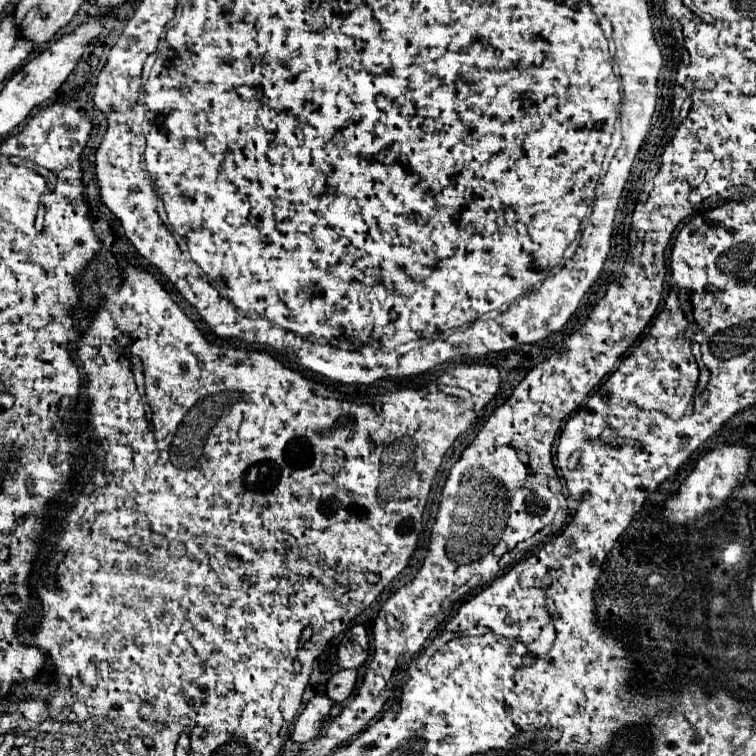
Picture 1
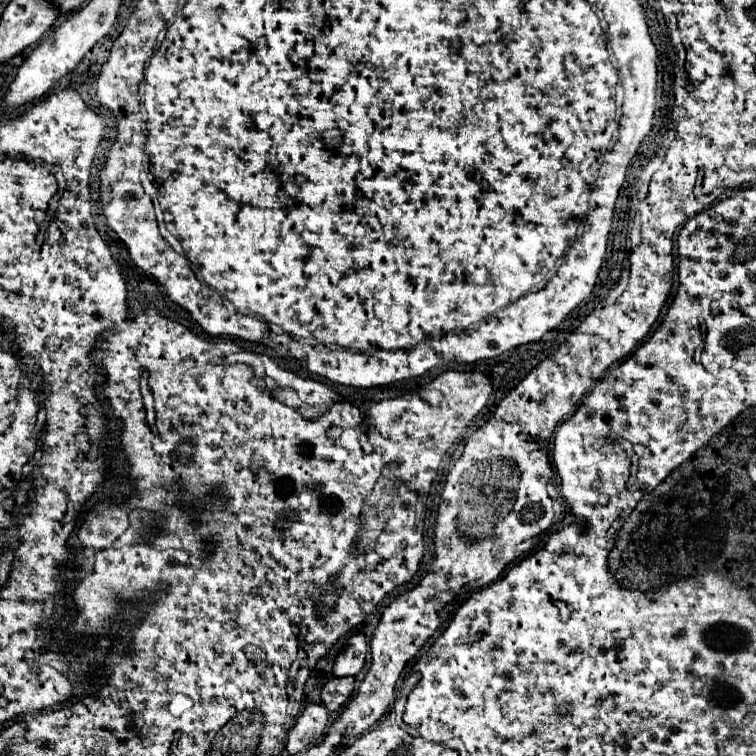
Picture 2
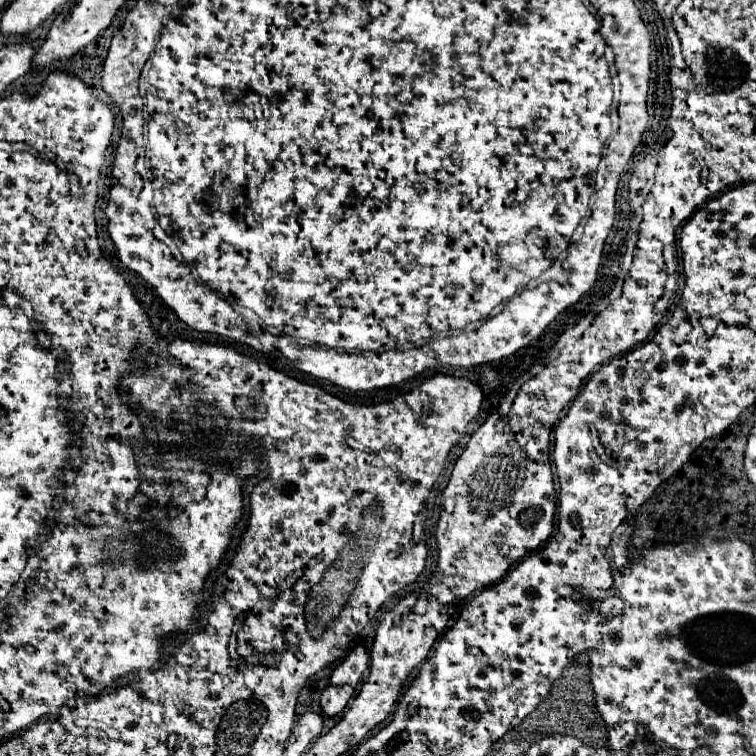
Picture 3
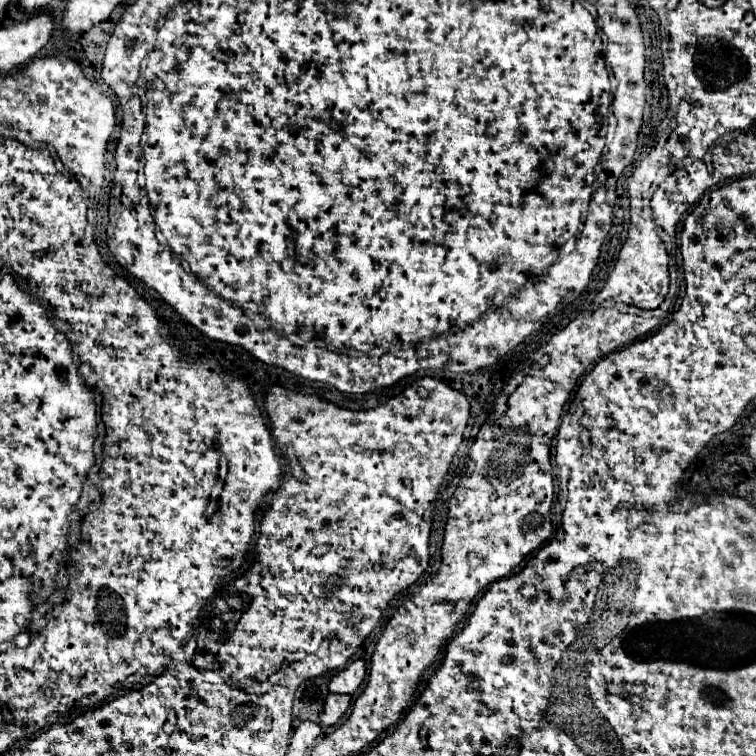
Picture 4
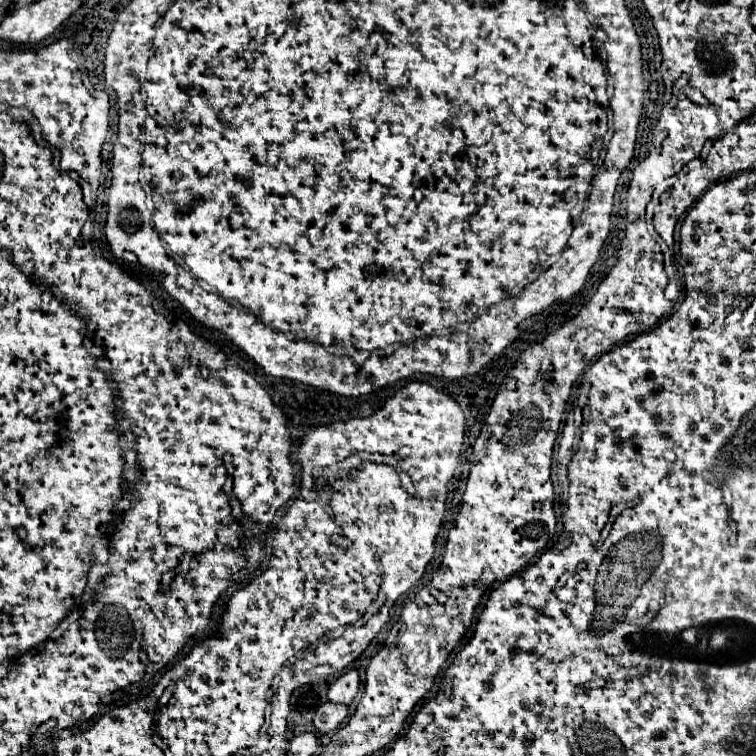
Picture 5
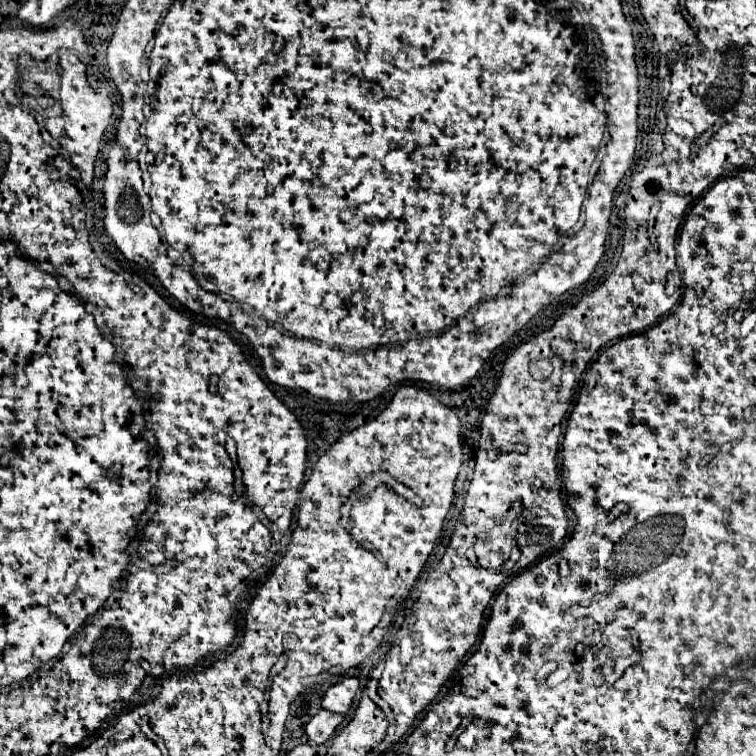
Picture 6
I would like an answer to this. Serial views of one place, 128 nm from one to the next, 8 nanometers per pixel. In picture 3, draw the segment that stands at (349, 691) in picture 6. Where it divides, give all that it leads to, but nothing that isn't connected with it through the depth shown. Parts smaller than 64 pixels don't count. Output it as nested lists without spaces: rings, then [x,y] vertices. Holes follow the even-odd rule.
[[[356,644],[344,656],[344,660],[334,668],[334,672],[330,676],[330,682],[336,684],[336,686],[344,686],[344,684],[356,686],[362,680],[366,670],[368,670],[368,652],[362,644]]]

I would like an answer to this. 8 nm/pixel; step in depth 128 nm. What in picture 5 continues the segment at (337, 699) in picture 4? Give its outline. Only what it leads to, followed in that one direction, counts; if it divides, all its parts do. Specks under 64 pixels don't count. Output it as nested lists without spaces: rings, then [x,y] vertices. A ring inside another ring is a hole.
[[[324,702],[324,704],[316,710],[314,726],[316,726],[318,732],[328,734],[328,732],[334,732],[334,730],[344,722],[346,716],[348,716],[348,706],[344,706],[344,704],[334,704],[334,702]]]

